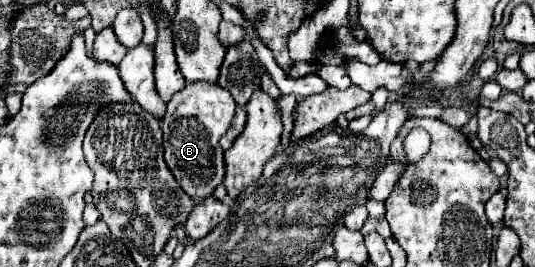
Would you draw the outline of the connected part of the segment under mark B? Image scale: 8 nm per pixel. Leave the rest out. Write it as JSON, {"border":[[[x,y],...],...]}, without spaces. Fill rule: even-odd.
{"border":[[[187,83],[169,103],[161,121],[165,161],[173,177],[179,181],[183,191],[195,201],[211,197],[213,191],[223,183],[225,163],[219,137],[229,129],[235,113],[235,101],[231,93],[221,89],[217,83]]]}

